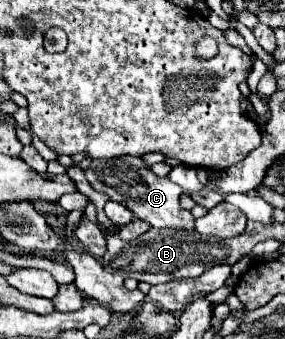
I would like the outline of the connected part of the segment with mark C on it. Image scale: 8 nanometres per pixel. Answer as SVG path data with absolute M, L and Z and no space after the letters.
M120 158L106 162L106 160L92 160L90 168L86 170L86 178L94 190L104 192L110 200L124 204L136 218L148 222L152 228L170 228L170 230L194 230L194 216L190 210L178 208L182 188L174 184L170 178L156 176L150 168L132 168L120 162Z

